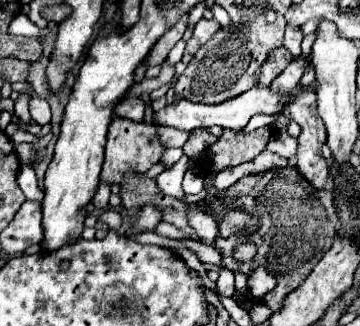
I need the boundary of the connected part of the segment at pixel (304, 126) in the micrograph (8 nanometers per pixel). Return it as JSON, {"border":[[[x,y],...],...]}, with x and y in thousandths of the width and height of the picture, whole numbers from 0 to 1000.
{"border":[[[825,264],[825,288],[814,288],[797,337],[808,368],[836,387],[819,509],[875,577],[903,577],[914,552],[914,509],[892,472],[892,448],[908,429],[908,405],[881,350],[875,276],[864,264]]]}

